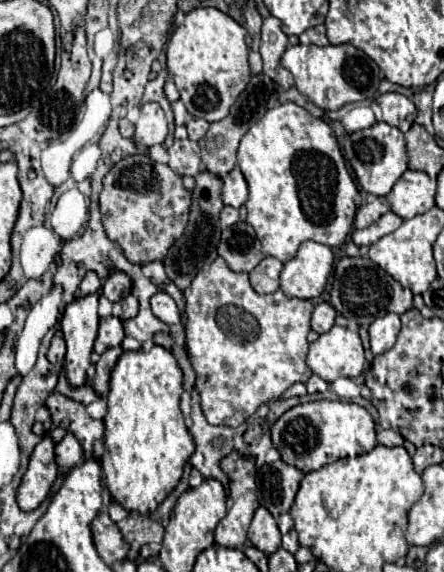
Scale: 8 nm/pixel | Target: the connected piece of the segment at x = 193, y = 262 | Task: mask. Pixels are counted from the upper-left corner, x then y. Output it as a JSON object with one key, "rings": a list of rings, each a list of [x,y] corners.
{"rings":[[[201,170],[199,176],[195,176],[195,188],[193,188],[193,196],[191,196],[191,210],[189,210],[189,224],[187,224],[183,236],[179,240],[175,240],[175,244],[169,248],[169,252],[163,260],[169,280],[175,282],[175,286],[179,290],[185,290],[191,284],[191,280],[195,278],[195,274],[203,266],[211,264],[217,258],[217,244],[221,238],[219,212],[223,208],[221,188],[223,188],[223,180],[219,176],[215,176],[213,172]]]}

